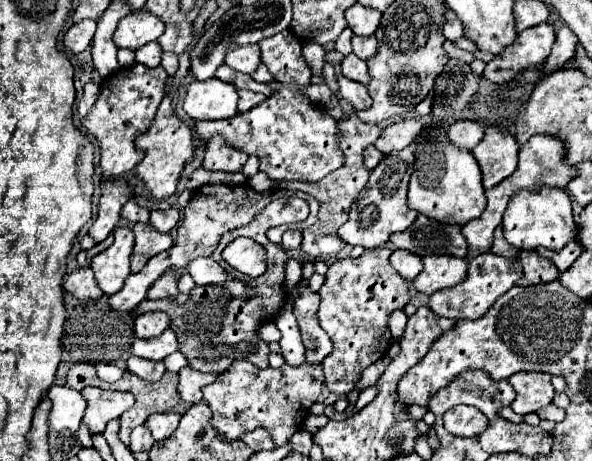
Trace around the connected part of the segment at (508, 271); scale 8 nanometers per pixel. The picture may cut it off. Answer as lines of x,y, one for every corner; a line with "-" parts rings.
484,252
468,260
468,278
454,288
440,290
430,296
430,310
444,318
452,320
476,320
482,318
488,308
496,302
498,296
508,292
520,280
520,262
518,258
500,258
496,254

